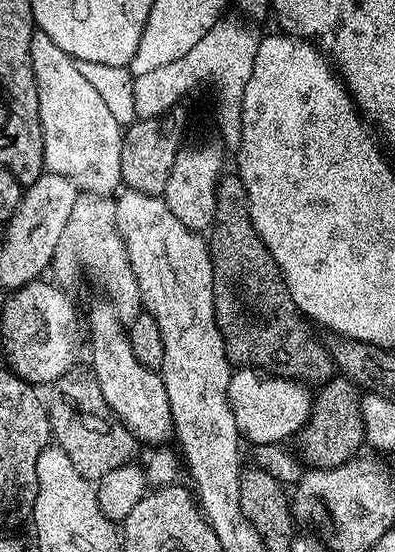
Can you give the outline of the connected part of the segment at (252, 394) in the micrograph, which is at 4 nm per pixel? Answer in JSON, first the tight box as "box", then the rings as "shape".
{"box":[229,369,314,445],"shape":[[[237,369],[229,376],[229,408],[235,417],[237,434],[242,440],[250,439],[253,445],[292,440],[309,420],[314,398],[314,392],[296,379],[282,379],[256,369]]]}

